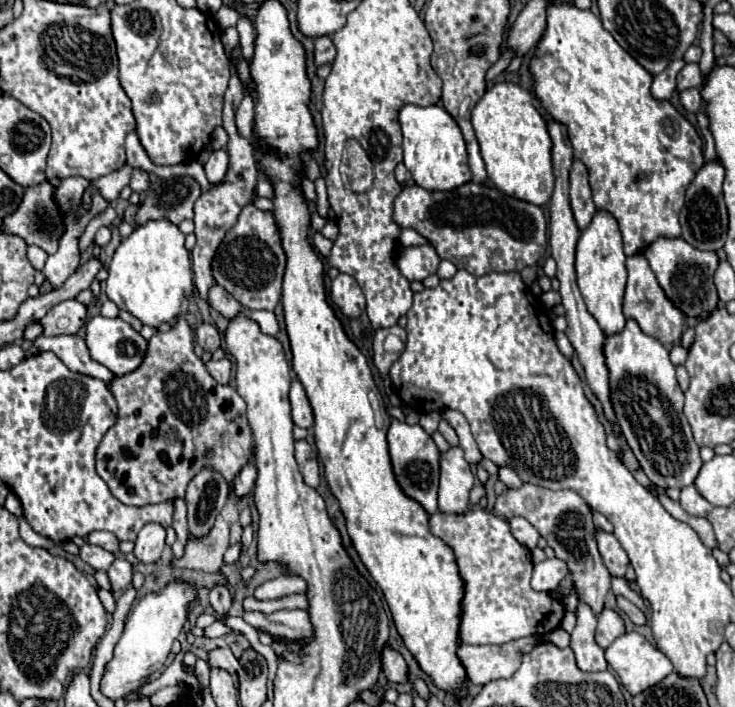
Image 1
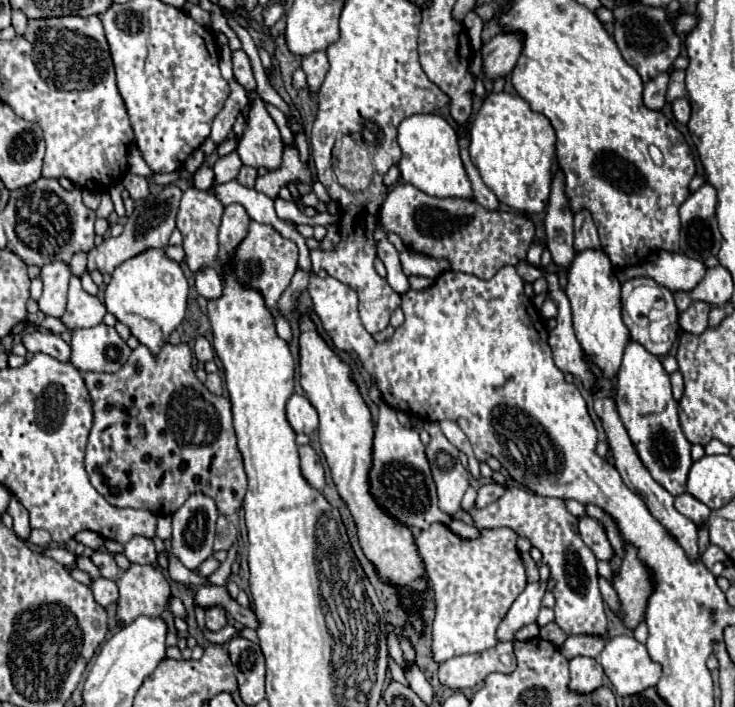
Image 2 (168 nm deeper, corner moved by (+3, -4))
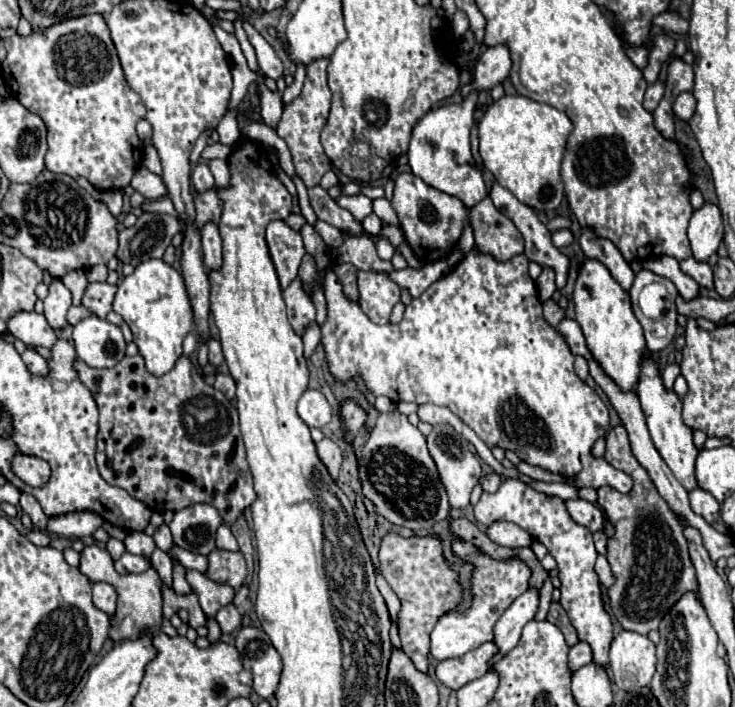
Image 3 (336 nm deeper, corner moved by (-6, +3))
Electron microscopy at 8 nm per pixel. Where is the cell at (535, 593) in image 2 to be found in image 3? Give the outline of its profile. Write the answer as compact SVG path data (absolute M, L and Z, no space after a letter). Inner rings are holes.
M529 588L503 612L503 616L495 624L495 640L493 640L499 648L499 654L491 660L491 664L495 664L499 658L503 658L517 646L523 626L535 618L537 608L539 608L539 590Z

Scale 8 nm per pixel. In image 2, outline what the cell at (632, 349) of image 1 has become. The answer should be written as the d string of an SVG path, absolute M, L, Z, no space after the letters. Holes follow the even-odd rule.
M630 341L620 371L616 375L616 407L618 415L650 475L670 493L682 495L686 491L686 477L692 467L690 441L684 437L678 421L678 401L672 397L670 375L664 371L660 359L648 353L640 343Z

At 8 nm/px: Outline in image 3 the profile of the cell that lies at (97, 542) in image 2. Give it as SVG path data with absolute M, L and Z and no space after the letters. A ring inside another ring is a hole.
M73 512L55 516L47 524L49 534L57 536L75 536L75 538L89 538L97 528L103 526L103 518L95 512Z

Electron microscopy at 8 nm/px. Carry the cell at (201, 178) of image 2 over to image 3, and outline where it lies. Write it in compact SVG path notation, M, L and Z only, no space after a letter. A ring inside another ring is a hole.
M199 162L199 164L195 166L191 178L193 178L193 186L195 186L197 192L205 192L205 190L209 190L209 188L215 186L213 174L211 174L211 170L209 170L209 166L207 166L205 162Z

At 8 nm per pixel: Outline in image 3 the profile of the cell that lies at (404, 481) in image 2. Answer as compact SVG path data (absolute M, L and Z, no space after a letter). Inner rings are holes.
M399 410L379 416L369 440L359 450L357 460L363 494L389 522L409 530L421 530L433 528L433 524L447 518L451 506L447 502L447 492L441 484L437 466L427 450L427 440Z

